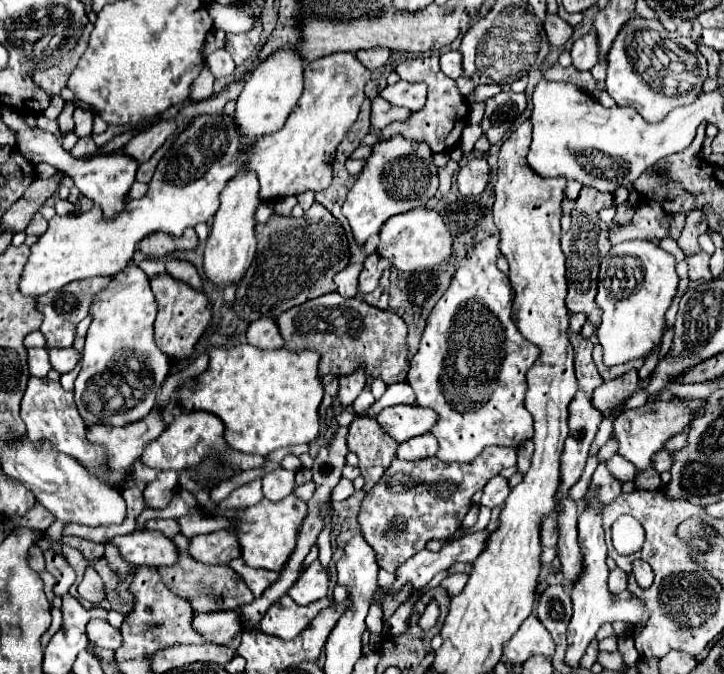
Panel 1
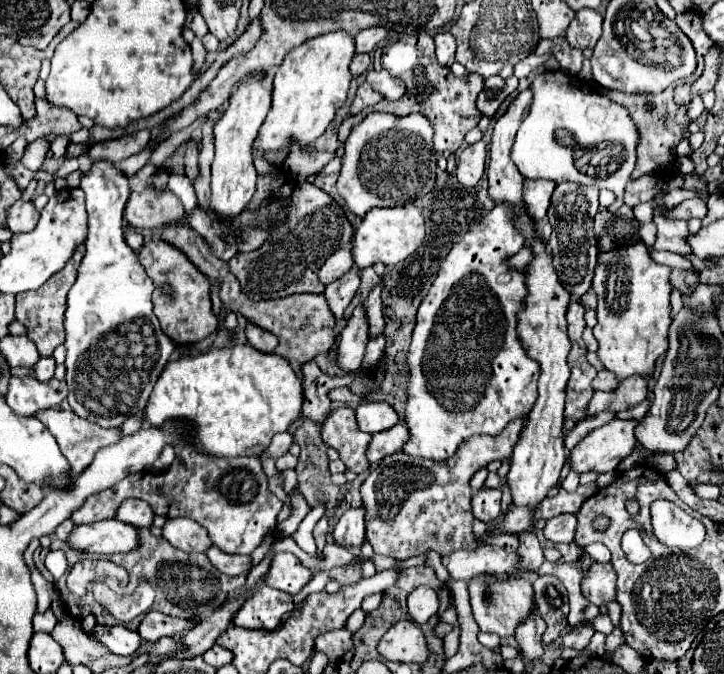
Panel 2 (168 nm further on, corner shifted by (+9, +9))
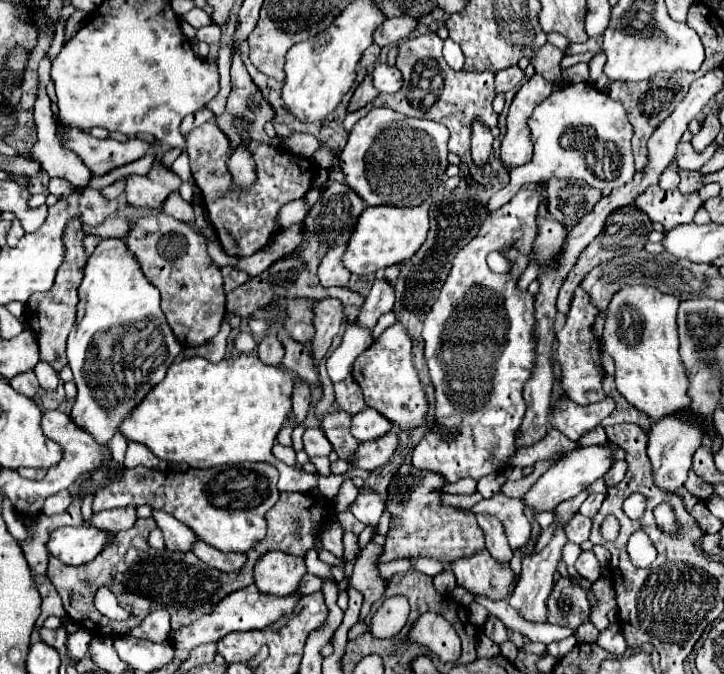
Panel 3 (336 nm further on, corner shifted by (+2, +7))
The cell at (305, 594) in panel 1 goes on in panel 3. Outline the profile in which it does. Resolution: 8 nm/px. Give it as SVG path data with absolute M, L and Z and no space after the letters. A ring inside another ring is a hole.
M279 550L267 552L255 566L255 586L265 594L289 596L307 574L305 560Z

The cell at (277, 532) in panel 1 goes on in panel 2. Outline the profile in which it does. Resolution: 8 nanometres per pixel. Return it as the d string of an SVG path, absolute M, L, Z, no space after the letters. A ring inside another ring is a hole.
M176 448L176 460L164 472L138 472L126 476L114 488L102 490L86 500L82 508L72 514L74 524L92 524L110 518L114 508L126 498L146 500L154 514L164 518L192 518L208 530L214 546L226 554L252 554L252 550L262 542L266 532L276 526L276 516L282 502L270 494L268 478L258 470L258 460L238 458L238 460L206 460L206 456L194 456L190 448ZM258 488L256 498L244 500L244 494Z

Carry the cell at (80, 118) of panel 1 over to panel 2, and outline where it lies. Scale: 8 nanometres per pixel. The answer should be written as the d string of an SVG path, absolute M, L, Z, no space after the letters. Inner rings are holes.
M60 135L54 139L51 144L50 150L54 153L53 156L60 158L66 153L68 144L71 142L70 138L66 135Z

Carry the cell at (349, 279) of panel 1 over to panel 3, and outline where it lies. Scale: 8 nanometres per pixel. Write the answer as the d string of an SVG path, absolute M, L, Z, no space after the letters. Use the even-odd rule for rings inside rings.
M335 246L321 260L319 282L323 286L347 286L347 282L351 278L351 272L341 262L343 254L345 254L345 246Z

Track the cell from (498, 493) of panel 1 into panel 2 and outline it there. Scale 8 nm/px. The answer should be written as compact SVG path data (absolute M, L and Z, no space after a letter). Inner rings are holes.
M478 490L472 496L472 512L476 520L482 520L484 524L494 524L502 518L500 510L500 490Z

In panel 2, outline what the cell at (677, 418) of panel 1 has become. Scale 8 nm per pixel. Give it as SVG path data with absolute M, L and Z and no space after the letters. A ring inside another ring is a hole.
M612 420L592 430L572 448L568 456L570 470L578 474L614 472L618 462L636 448L634 424L638 424L638 420Z

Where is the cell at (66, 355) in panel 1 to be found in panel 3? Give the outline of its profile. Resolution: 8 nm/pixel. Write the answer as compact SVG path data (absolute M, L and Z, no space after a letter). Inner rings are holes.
M39 362L35 368L33 368L37 380L39 380L39 386L43 390L55 390L57 384L59 384L59 374L47 364L47 362Z

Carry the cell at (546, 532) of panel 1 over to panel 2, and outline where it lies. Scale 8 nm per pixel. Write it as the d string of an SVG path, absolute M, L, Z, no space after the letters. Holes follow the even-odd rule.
M562 514L562 516L546 520L544 536L554 544L558 544L558 542L574 542L576 526L578 526L576 514Z

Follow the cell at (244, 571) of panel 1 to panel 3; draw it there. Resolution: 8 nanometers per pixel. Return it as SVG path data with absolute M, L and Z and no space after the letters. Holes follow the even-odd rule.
M197 542L193 546L193 552L211 568L217 568L221 572L233 572L233 570L241 570L241 566L245 566L247 558L245 554L233 554L233 552L221 552L205 542Z

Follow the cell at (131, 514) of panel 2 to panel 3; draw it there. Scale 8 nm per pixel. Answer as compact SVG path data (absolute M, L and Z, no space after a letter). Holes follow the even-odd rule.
M125 506L121 510L105 510L91 516L91 526L101 530L129 530L137 522L137 506Z

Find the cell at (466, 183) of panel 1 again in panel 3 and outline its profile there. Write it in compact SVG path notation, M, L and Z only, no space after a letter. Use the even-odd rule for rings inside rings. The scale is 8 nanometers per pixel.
M473 122L473 138L471 138L471 156L475 166L485 166L489 160L493 148L493 134L491 130L481 124L481 122Z

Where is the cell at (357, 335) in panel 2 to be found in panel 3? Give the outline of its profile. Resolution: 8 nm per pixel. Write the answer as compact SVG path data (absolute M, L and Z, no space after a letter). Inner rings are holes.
M377 278L373 282L369 296L365 298L365 304L361 306L357 322L361 322L361 326L369 326L369 330L373 330L379 316L385 312L391 312L393 302L395 302L393 286L389 282L385 282L383 278Z

